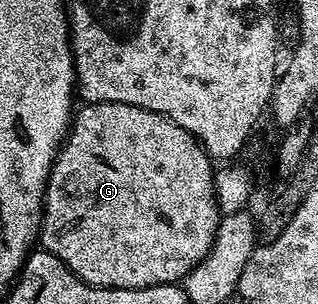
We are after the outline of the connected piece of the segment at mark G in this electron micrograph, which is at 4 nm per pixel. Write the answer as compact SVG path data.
M87 102L76 109L69 133L63 139L51 175L47 178L47 189L43 191L43 220L39 223L38 241L57 260L61 260L82 282L91 286L117 286L119 288L143 288L145 286L169 286L178 283L211 250L215 233L219 227L221 211L215 200L215 170L212 159L207 157L199 139L178 126L172 118L134 106L128 102Z

